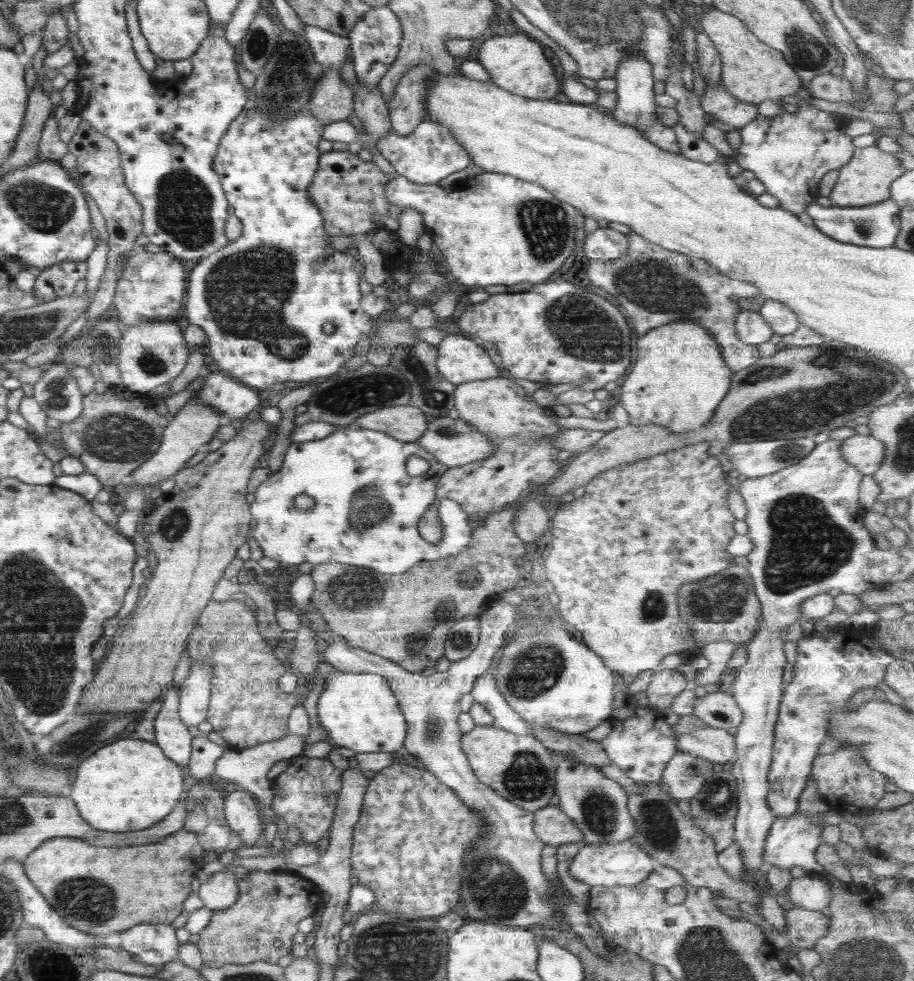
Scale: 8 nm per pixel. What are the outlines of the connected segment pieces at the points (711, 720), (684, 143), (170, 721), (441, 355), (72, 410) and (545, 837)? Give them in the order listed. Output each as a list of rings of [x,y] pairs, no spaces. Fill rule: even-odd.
[[[722,690],[697,698],[694,716],[710,726],[724,730],[738,726],[743,720],[742,710],[732,696]]]
[[[678,122],[672,128],[680,145],[680,154],[682,156],[706,164],[716,162],[718,156],[721,156],[721,153],[713,145],[704,141],[696,133],[688,131],[682,123]]]
[[[172,681],[167,685],[164,704],[154,720],[154,743],[176,764],[185,766],[191,757],[192,734],[179,717],[179,686]]]
[[[450,331],[437,351],[436,368],[452,384],[500,376],[499,369],[488,356],[486,344],[457,331]]]
[[[53,362],[42,378],[33,384],[33,394],[48,418],[72,422],[82,414],[83,394],[70,374],[70,366]]]
[[[548,804],[533,814],[534,833],[544,845],[579,843],[583,845],[582,831],[570,818],[560,811],[558,806]]]

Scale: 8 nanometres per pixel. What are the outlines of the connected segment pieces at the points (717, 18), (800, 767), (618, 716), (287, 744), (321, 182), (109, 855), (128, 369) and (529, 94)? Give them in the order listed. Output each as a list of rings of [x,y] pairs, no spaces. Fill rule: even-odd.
[[[712,8],[701,14],[698,25],[701,32],[705,32],[714,43],[721,58],[721,80],[736,100],[760,105],[761,102],[772,100],[778,103],[782,96],[794,95],[804,85],[803,80],[782,56],[782,53],[754,36],[753,32],[736,16]]]
[[[874,625],[855,629],[842,627],[832,637],[808,635],[797,641],[798,656],[794,663],[794,677],[783,690],[773,739],[772,763],[768,769],[769,791],[766,802],[775,820],[788,819],[798,811],[798,798],[808,784],[813,760],[817,757],[818,747],[827,737],[829,718],[835,712],[835,708],[848,704],[852,694],[858,689],[866,687],[876,689],[878,683],[884,679],[887,666],[898,659],[898,656],[882,648],[880,640],[876,638],[876,630]]]
[[[631,697],[624,708],[614,710],[608,721],[610,735],[601,741],[611,762],[637,783],[659,784],[668,761],[679,752],[677,733],[653,708],[639,706]]]
[[[288,734],[281,740],[260,744],[259,746],[239,750],[227,750],[214,764],[214,774],[218,775],[218,784],[234,782],[238,788],[251,792],[258,802],[269,804],[272,801],[271,780],[268,780],[267,773],[279,760],[292,760],[298,757],[306,747],[306,737],[296,737]]]
[[[332,150],[321,154],[309,193],[311,202],[322,214],[327,235],[364,235],[378,229],[377,217],[398,219],[403,208],[390,205],[385,193],[391,179],[375,163],[361,160],[356,153]]]
[[[182,828],[158,842],[134,848],[98,848],[78,838],[46,839],[26,858],[23,868],[26,876],[30,876],[33,884],[46,896],[48,904],[54,904],[54,908],[66,916],[68,924],[74,924],[74,928],[92,936],[104,938],[142,923],[172,923],[183,911],[182,904],[190,895],[192,879],[205,864],[203,858],[197,835]],[[98,880],[110,880],[110,888],[106,884],[98,884]]]
[[[167,321],[146,322],[126,328],[122,332],[118,349],[120,349],[118,357],[120,385],[145,396],[154,388],[168,384],[182,372],[193,346],[184,341],[182,330],[174,321]]]
[[[522,31],[512,35],[494,35],[484,41],[478,50],[477,61],[490,73],[492,83],[508,92],[527,99],[554,98],[560,96],[561,81],[556,77],[554,66],[537,40]]]

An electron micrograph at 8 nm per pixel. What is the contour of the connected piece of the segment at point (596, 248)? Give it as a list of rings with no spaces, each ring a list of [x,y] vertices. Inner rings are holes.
[[[598,228],[586,236],[584,252],[586,258],[606,262],[623,258],[628,251],[629,239],[610,228]]]

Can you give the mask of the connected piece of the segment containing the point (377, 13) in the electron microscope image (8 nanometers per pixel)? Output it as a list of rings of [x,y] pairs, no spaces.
[[[386,4],[364,13],[362,20],[352,27],[347,38],[350,39],[354,72],[356,72],[358,80],[362,81],[368,89],[378,86],[380,79],[388,72],[392,62],[398,56],[400,44],[402,44],[402,25],[396,18],[394,11]]]

